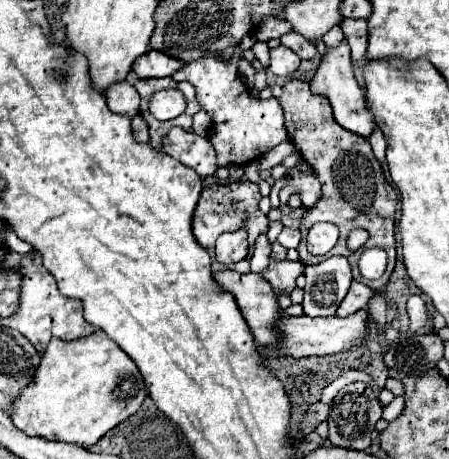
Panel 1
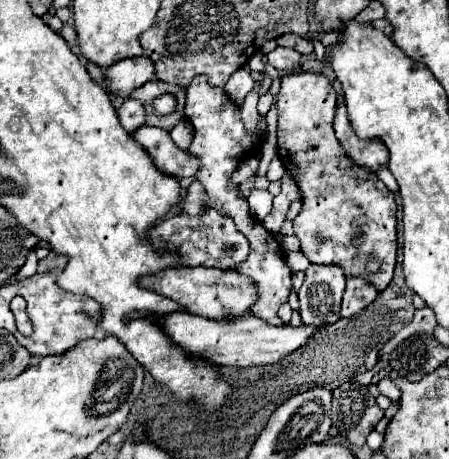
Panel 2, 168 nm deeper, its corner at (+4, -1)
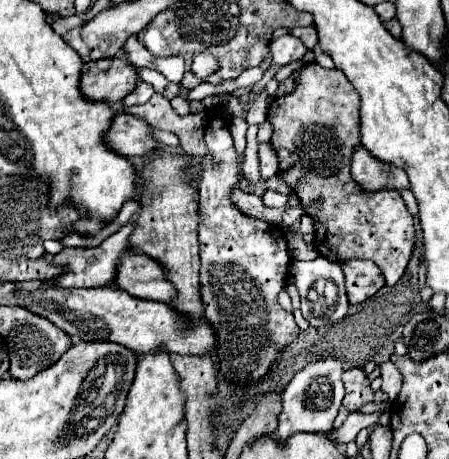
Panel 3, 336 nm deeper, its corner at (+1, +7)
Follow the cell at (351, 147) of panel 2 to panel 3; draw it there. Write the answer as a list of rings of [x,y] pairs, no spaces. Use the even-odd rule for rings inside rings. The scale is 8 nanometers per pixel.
[[[364,146],[354,148],[350,166],[352,178],[370,192],[378,188],[410,188],[408,176],[402,172],[402,168],[396,168],[394,164],[382,160],[374,160],[374,156]]]

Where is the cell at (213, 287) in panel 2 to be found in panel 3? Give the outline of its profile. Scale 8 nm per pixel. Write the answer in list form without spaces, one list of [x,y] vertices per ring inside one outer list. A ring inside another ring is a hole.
[[[126,252],[118,266],[116,284],[138,298],[148,298],[164,304],[170,304],[176,298],[176,288],[166,278],[164,266],[146,254]]]

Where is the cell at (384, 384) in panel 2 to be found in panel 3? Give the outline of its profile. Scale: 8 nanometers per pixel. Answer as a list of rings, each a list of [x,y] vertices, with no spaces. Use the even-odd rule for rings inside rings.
[[[384,362],[380,364],[380,372],[382,372],[382,390],[390,396],[390,400],[396,400],[402,386],[402,376],[398,368],[392,362]]]

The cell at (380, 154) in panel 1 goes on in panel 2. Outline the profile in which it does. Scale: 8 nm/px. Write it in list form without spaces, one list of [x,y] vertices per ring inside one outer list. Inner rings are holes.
[[[381,168],[381,170],[377,170],[377,178],[379,178],[391,192],[399,194],[399,184],[397,184],[397,180],[393,178],[393,174],[389,172],[389,168]]]

